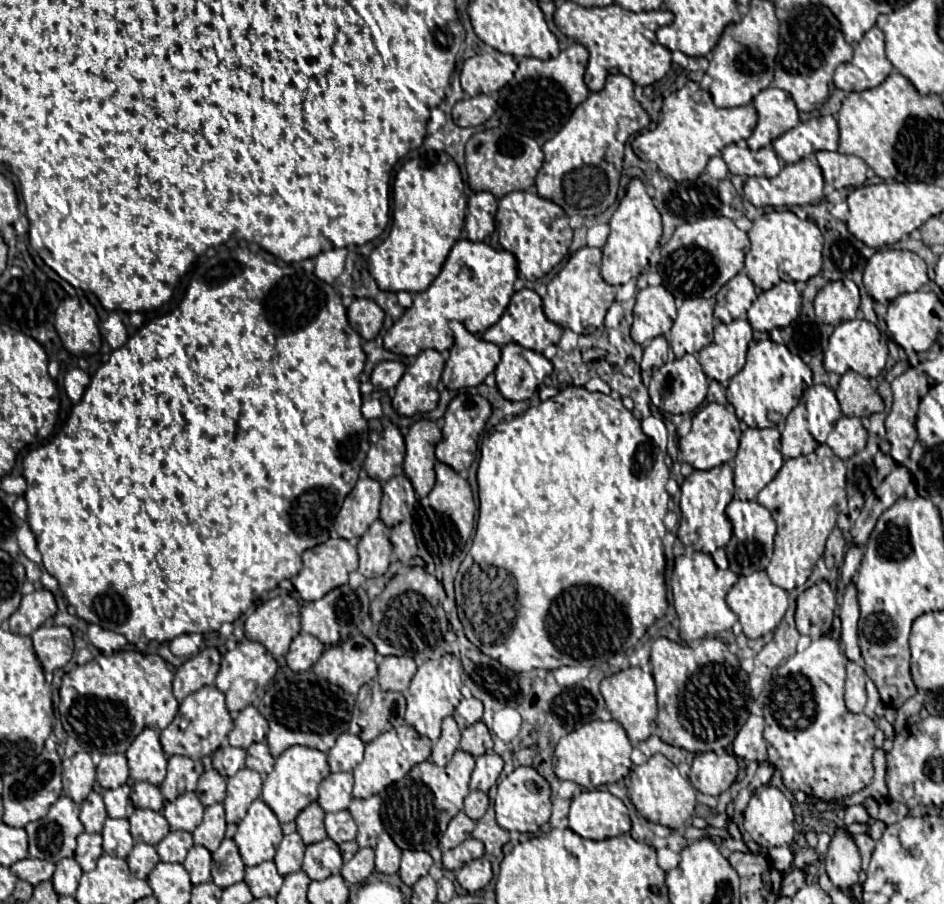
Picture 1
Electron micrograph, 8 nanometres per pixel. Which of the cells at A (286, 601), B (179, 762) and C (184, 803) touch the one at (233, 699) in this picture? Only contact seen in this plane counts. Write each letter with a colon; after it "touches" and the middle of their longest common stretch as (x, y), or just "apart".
A: touches (264, 646)
B: apart
C: apart

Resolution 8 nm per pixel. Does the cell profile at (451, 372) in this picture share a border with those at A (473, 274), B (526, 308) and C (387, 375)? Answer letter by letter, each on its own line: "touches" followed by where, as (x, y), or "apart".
A: touches (453, 336)
B: touches (490, 341)
C: apart

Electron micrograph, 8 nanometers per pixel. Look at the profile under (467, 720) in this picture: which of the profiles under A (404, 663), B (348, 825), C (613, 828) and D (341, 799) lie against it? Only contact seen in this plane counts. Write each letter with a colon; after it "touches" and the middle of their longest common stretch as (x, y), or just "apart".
A: apart
B: apart
C: apart
D: apart

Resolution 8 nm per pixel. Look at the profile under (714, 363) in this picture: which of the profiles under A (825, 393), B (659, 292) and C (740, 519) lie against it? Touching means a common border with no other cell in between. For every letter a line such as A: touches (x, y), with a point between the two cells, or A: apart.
A: apart
B: apart
C: apart

